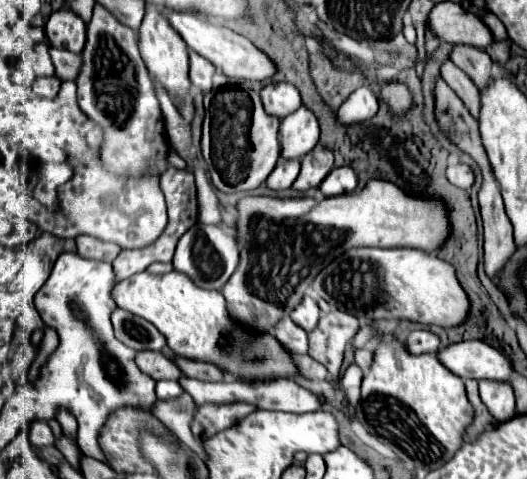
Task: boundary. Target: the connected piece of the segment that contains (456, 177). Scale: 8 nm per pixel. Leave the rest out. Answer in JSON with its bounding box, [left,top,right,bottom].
[447,165,475,189]

